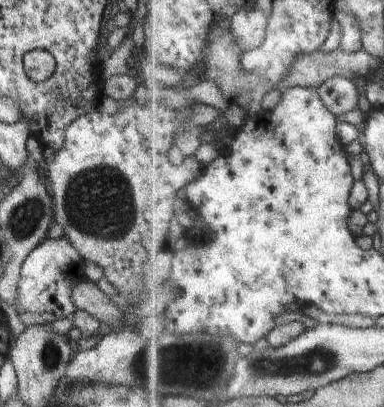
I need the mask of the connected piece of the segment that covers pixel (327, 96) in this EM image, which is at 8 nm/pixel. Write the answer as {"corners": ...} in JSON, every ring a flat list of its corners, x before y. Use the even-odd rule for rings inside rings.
{"corners":[[334,77,319,87,320,97,334,115,344,115,359,107,358,87,353,79]]}

